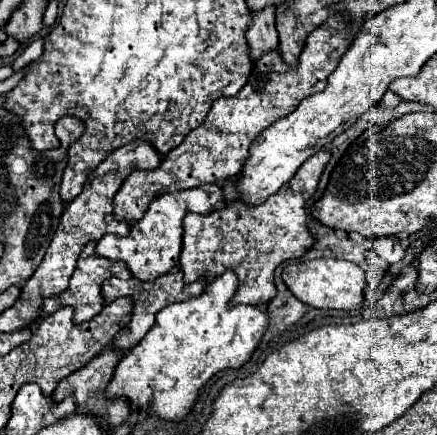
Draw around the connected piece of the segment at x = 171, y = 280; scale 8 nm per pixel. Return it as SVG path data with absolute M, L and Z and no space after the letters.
M174 269L162 277L158 277L156 281L152 283L140 283L138 279L128 279L128 281L122 281L122 279L108 279L102 283L102 299L104 303L112 303L116 301L118 297L130 297L134 299L134 307L132 307L132 317L130 317L130 323L118 333L118 337L114 337L112 341L112 349L118 349L118 351L128 351L130 347L138 345L138 341L150 331L150 327L154 325L154 317L156 313L166 307L166 305L172 305L172 303L178 303L178 301L186 301L186 299L194 299L198 295L204 293L204 285L206 285L206 279L198 279L196 283L192 285L186 285L182 281L182 273L180 269Z

